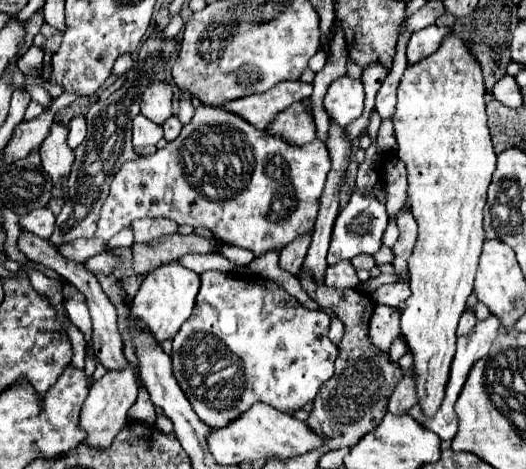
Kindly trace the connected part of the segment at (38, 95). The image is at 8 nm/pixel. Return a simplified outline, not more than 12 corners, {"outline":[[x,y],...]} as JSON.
{"outline":[[39,86],[27,90],[32,100],[47,111],[52,101],[49,93]]}

